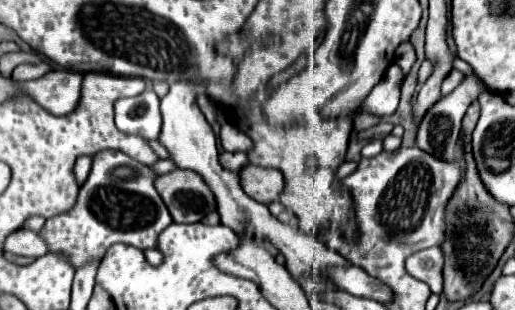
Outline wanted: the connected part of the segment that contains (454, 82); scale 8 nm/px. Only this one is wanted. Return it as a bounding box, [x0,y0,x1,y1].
[441,69,465,95]

